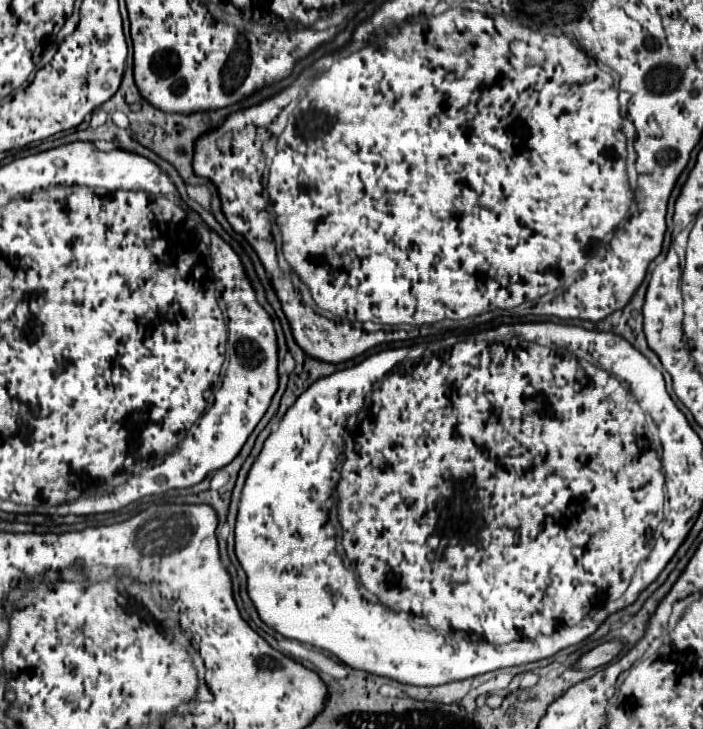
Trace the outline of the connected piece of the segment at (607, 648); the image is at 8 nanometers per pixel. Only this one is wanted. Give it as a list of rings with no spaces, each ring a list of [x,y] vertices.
[[[621,641],[601,643],[601,645],[597,645],[595,649],[583,653],[583,655],[577,659],[575,667],[577,667],[577,669],[583,669],[583,671],[585,671],[585,669],[603,667],[603,665],[611,663],[611,661],[619,655],[619,651],[621,651]]]

